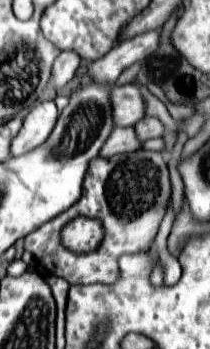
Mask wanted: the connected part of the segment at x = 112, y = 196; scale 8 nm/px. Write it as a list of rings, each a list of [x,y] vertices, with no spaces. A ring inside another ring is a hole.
[[[137,150],[137,152],[129,152],[129,154],[117,154],[111,158],[97,158],[89,162],[89,172],[83,180],[83,194],[81,200],[77,200],[77,204],[73,204],[69,210],[65,210],[63,214],[55,216],[53,220],[45,222],[41,228],[33,230],[27,238],[25,238],[25,250],[35,254],[37,260],[53,260],[51,264],[51,274],[65,278],[69,284],[95,284],[95,282],[103,282],[103,284],[111,284],[117,280],[119,276],[119,268],[117,268],[117,258],[121,254],[135,254],[141,250],[149,250],[153,244],[153,238],[159,230],[159,224],[165,216],[165,208],[171,196],[171,182],[169,182],[169,170],[165,164],[165,158],[161,152],[147,152],[147,150]],[[75,216],[91,216],[91,218],[99,218],[103,222],[105,228],[105,238],[101,242],[101,246],[95,252],[89,254],[73,254],[67,248],[61,246],[59,240],[59,232],[65,226],[65,222],[69,222]]]

